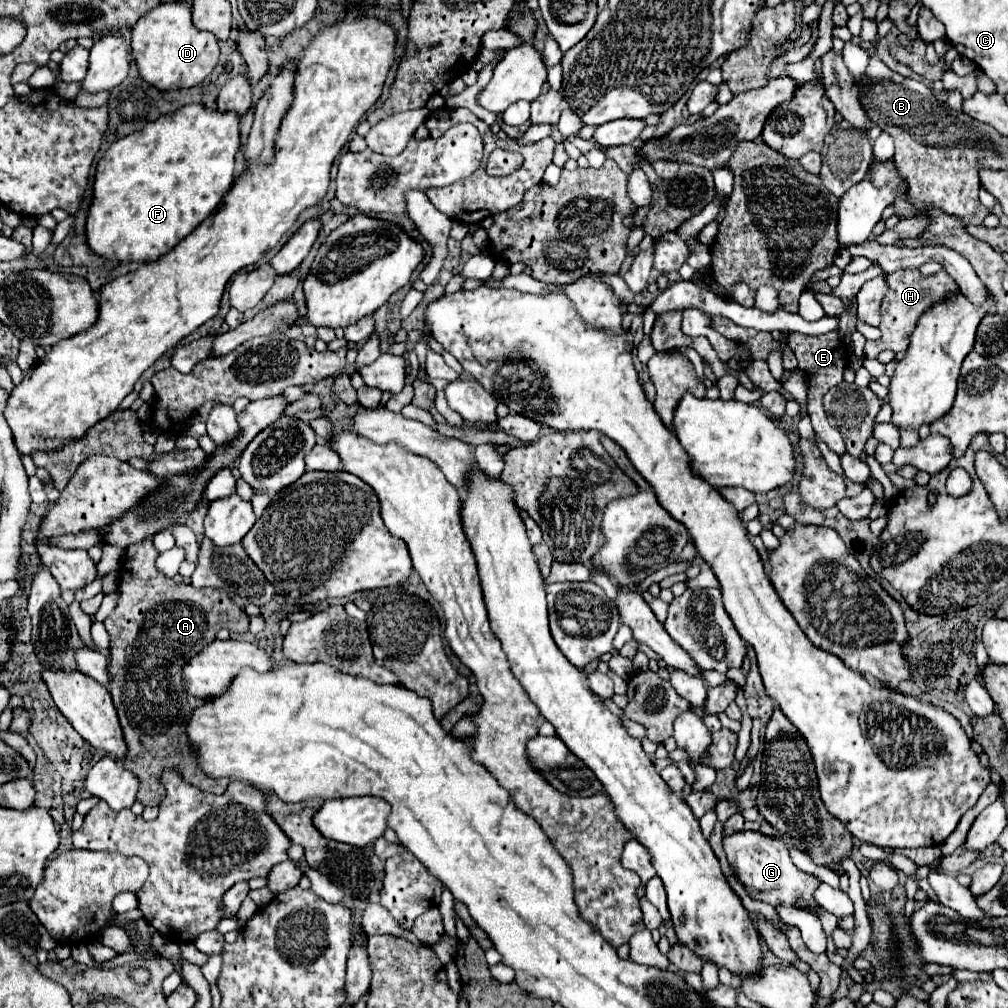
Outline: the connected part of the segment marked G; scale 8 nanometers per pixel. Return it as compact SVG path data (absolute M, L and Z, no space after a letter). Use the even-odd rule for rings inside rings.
M738 831L734 835L724 837L724 851L736 879L744 885L744 889L752 899L764 901L774 907L796 905L796 901L802 899L806 903L806 911L818 915L820 905L814 899L814 891L822 881L816 875L800 871L792 863L786 841L782 837L770 837L758 831Z

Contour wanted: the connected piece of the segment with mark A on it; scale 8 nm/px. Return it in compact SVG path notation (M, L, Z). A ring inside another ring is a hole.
M150 539L126 549L126 561L118 579L118 605L104 621L110 635L110 683L106 689L112 695L130 749L130 757L124 765L140 779L138 801L142 805L160 805L166 795L162 785L162 773L166 769L176 769L186 783L206 793L222 793L228 787L228 779L212 781L206 777L188 753L184 725L192 709L204 703L204 699L184 693L180 685L180 665L208 641L214 641L216 631L222 627L234 633L248 631L248 615L232 603L224 589L196 589L186 583L174 583L170 577L156 571L156 557L158 551L152 547Z

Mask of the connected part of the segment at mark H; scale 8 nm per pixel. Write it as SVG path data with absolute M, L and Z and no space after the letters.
M896 271L892 275L888 275L888 295L882 301L882 323L880 323L882 337L876 341L866 341L864 355L868 359L876 359L878 353L882 353L884 349L892 349L894 353L906 351L910 345L910 335L912 335L918 319L932 305L946 299L948 293L956 293L956 291L960 291L960 289L946 271L934 273L930 277L922 277L920 271Z

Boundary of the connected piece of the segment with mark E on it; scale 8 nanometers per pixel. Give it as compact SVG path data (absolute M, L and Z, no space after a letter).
M838 331L818 335L818 337L804 337L800 333L792 333L788 345L790 345L790 349L794 351L794 355L798 359L798 369L804 371L808 375L808 381L810 381L810 387L808 387L808 415L810 415L810 421L812 421L812 427L814 427L816 435L828 445L830 451L834 451L836 455L844 455L846 453L844 441L842 441L838 429L830 427L828 417L826 417L824 407L822 407L822 397L830 387L834 387L842 381L842 371L848 363L848 349L838 339Z

